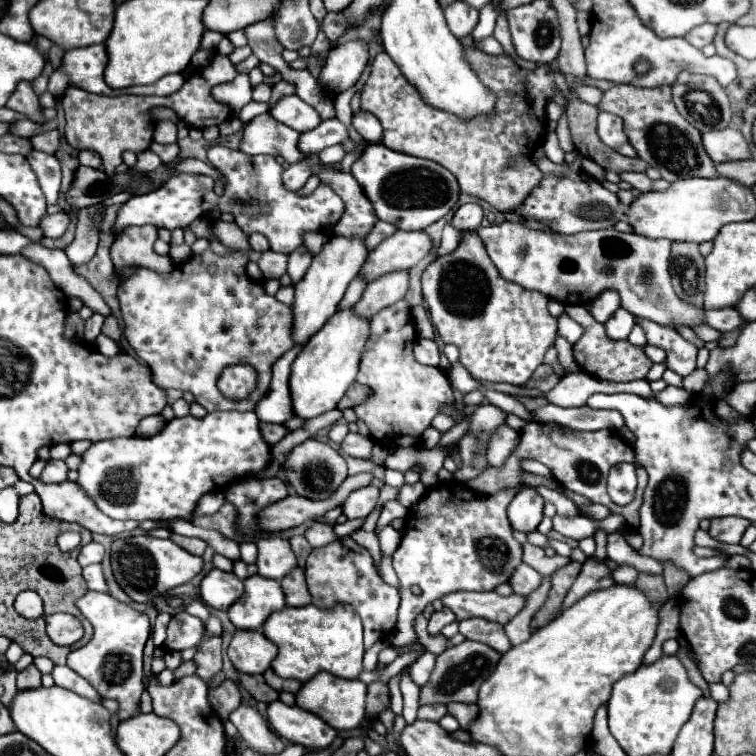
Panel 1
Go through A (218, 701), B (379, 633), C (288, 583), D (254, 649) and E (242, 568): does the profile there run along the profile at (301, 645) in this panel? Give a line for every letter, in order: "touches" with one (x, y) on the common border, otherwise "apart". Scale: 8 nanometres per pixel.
A: apart
B: touches (353, 610)
C: touches (298, 607)
D: touches (273, 644)
E: apart

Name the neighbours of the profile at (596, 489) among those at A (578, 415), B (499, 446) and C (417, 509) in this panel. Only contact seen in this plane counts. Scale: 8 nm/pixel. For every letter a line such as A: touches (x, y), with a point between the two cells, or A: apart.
A: touches (587, 430)
B: touches (509, 453)
C: touches (492, 492)

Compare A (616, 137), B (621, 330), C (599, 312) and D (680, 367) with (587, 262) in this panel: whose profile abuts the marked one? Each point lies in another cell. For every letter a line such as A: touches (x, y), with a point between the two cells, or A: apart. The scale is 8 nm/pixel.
A: apart
B: touches (628, 311)
C: touches (613, 290)
D: touches (655, 322)

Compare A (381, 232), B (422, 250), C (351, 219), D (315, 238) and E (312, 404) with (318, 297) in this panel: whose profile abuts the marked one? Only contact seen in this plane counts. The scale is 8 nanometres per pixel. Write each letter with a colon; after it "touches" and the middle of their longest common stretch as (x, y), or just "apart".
A: touches (365, 246)
B: touches (364, 262)
C: touches (348, 237)
D: touches (322, 248)
E: touches (320, 328)

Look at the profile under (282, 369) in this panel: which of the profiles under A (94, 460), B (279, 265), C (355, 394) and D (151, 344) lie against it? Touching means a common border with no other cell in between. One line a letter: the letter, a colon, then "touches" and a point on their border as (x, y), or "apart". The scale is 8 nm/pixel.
A: touches (257, 416)
B: apart
C: apart
D: touches (273, 365)

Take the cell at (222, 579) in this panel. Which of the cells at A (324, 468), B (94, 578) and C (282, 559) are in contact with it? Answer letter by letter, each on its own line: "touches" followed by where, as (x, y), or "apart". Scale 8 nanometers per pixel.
A: apart
B: apart
C: apart

